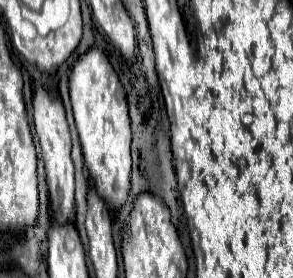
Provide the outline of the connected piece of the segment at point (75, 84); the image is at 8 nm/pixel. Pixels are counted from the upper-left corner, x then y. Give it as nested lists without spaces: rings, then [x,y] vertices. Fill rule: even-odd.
[[[92,47],[86,55],[82,55],[74,63],[70,73],[70,99],[90,179],[94,181],[98,195],[102,195],[102,199],[110,207],[120,209],[126,203],[130,191],[132,131],[130,131],[126,91],[102,49]]]

